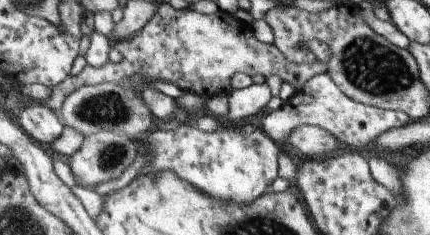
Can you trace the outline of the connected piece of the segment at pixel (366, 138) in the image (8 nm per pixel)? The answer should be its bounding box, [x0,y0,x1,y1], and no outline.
[260,72,410,150]

